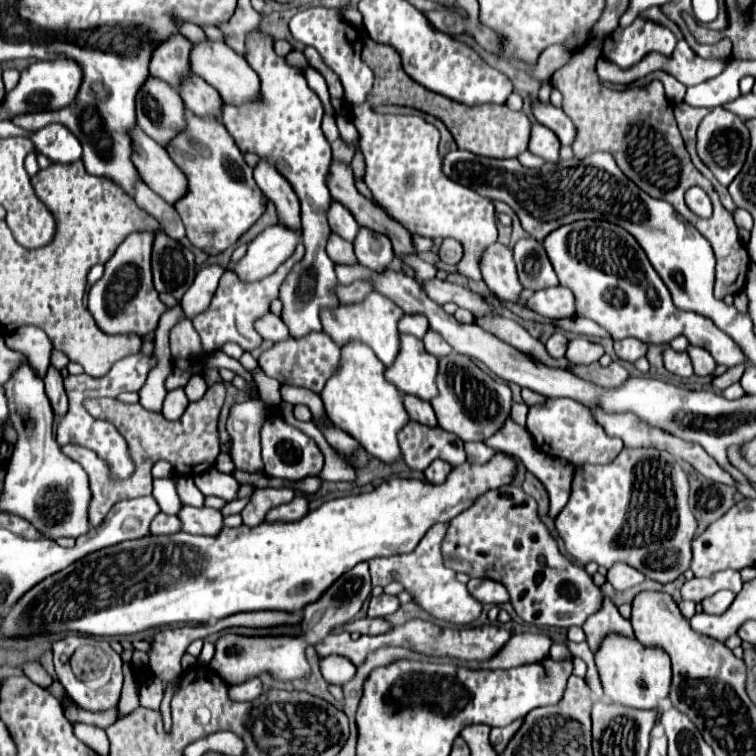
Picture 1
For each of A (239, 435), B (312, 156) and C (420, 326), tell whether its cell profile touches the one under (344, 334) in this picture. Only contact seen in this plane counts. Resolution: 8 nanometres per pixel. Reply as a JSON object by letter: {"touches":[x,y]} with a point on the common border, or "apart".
{"A":"apart","B":{"touches":[320,314]},"C":{"touches":[398,322]}}

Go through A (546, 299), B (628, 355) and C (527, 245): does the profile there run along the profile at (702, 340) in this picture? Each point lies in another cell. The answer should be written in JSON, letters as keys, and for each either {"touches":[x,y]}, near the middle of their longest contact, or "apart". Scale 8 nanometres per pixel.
{"A":{"touches":[573,296]},"B":{"touches":[632,337]},"C":{"touches":[550,263]}}

